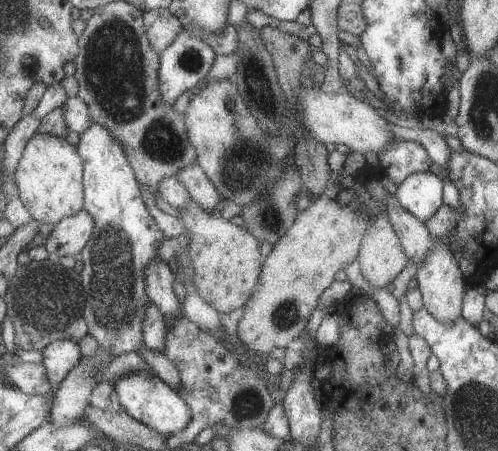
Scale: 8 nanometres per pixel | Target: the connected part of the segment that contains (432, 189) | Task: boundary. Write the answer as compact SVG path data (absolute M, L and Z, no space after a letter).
M417 172L407 176L394 193L403 206L419 222L425 223L442 206L441 178L431 172Z

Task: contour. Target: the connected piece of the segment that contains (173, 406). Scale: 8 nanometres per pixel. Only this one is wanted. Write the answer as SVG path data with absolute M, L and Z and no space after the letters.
M129 372L123 378L117 378L112 386L115 388L123 411L127 412L137 422L155 430L159 435L173 435L190 423L192 417L189 406L180 398L178 393L171 390L156 375L147 376L146 372L133 372L133 374Z

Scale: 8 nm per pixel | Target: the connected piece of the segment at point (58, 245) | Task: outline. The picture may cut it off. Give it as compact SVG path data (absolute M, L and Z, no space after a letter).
M79 210L79 214L63 218L63 221L55 225L55 230L45 245L50 260L56 261L61 256L77 258L79 252L90 241L92 233L94 233L94 219L87 214L87 210Z

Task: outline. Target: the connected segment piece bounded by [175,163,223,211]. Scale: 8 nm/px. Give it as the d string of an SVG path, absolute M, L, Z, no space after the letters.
M196 163L181 168L175 177L185 186L193 202L203 210L213 211L213 208L223 200L217 188L206 178L203 170Z

